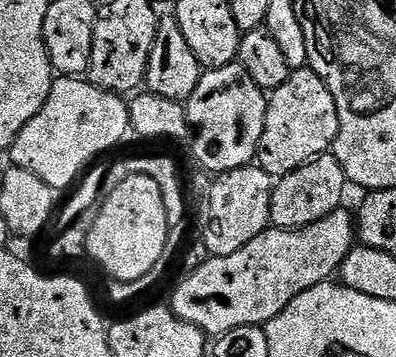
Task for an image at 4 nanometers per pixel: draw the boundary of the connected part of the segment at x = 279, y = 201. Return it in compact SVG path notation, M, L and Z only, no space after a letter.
M331 153L320 155L318 159L280 176L274 182L270 224L282 227L285 231L298 231L307 225L315 225L315 221L323 221L323 217L344 204L341 202L345 199L345 187L347 188L347 180L343 165L339 165L339 161Z

